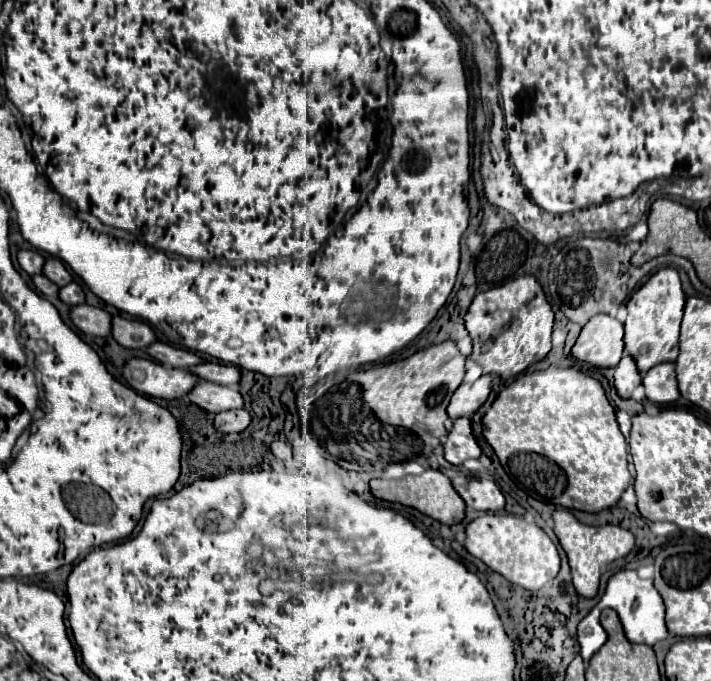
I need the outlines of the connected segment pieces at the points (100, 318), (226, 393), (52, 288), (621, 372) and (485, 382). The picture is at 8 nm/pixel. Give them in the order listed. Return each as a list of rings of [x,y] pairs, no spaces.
[[[78,304],[70,308],[70,320],[80,332],[90,336],[108,336],[112,326],[108,312],[88,304]]]
[[[200,380],[196,384],[196,388],[188,392],[188,400],[212,414],[244,406],[244,400],[238,390],[232,390],[232,388],[220,386],[220,384],[212,384],[206,380]]]
[[[36,274],[36,276],[32,276],[32,282],[34,282],[34,286],[36,286],[46,298],[54,298],[54,296],[58,296],[58,286],[56,286],[54,282],[50,282],[46,276]]]
[[[624,354],[622,360],[618,362],[616,366],[616,372],[614,372],[614,386],[618,390],[618,396],[620,398],[630,398],[634,388],[642,382],[642,376],[636,368],[636,362],[632,360],[632,356]]]
[[[480,376],[472,384],[462,384],[448,406],[448,416],[452,420],[462,416],[472,416],[488,398],[490,394],[490,376]]]

